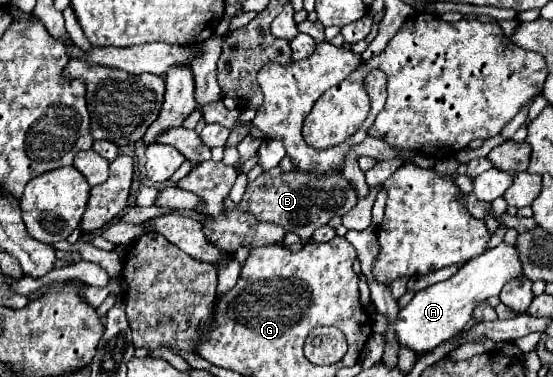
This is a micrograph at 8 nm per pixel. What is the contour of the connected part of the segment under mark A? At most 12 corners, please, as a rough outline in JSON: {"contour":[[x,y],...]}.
{"contour":[[500,243],[454,277],[418,291],[394,321],[396,341],[432,351],[476,303],[522,275]]}

